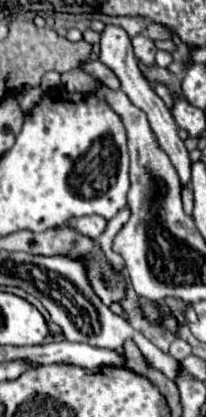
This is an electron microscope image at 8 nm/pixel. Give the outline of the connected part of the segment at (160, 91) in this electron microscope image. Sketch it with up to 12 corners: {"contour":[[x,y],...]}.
{"contour":[[149,82],[152,89],[171,111],[173,97],[160,83]]}

